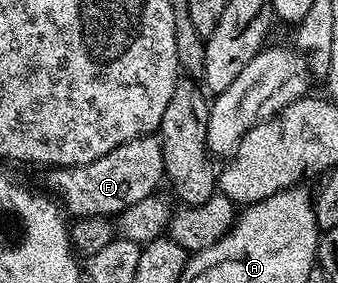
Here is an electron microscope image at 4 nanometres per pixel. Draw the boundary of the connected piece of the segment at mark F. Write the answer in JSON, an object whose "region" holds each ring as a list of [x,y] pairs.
{"region":[[[157,133],[145,134],[128,144],[120,144],[120,148],[112,148],[112,152],[100,156],[100,160],[92,160],[87,166],[64,166],[51,169],[49,189],[56,195],[65,213],[75,219],[110,218],[123,214],[125,210],[132,208],[132,204],[155,193],[161,187],[158,185],[163,185],[165,172],[161,137]]]}

